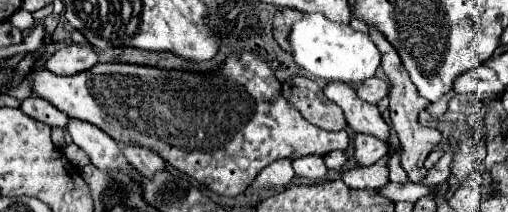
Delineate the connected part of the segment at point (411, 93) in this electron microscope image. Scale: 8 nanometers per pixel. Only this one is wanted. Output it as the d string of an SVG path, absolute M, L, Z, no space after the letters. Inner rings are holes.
M375 28L369 30L369 36L371 36L371 40L377 44L377 48L381 52L381 68L385 70L387 82L391 86L391 92L389 92L391 106L389 108L391 108L391 124L393 124L397 136L399 136L399 142L401 142L401 166L405 168L405 172L407 172L411 182L423 182L423 178L427 174L427 170L423 168L423 162L425 162L427 154L441 142L441 132L439 130L431 130L431 128L419 124L417 114L427 104L425 104L425 98L421 98L417 94L417 88L413 86L413 82L409 82L409 76L405 74L405 68L401 66L397 50L393 50L391 44L385 40L385 36L381 36Z

